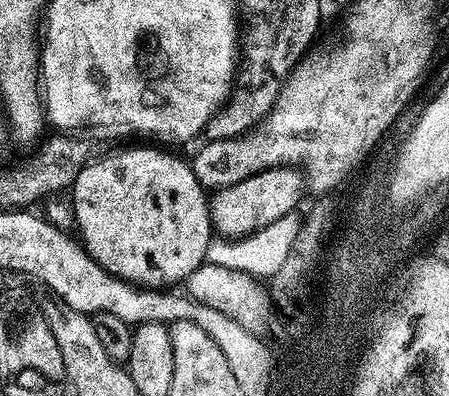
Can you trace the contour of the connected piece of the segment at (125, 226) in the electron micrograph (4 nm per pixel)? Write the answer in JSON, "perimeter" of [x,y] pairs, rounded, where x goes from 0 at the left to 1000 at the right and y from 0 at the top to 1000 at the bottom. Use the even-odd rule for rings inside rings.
{"perimeter":[[[354,369],[327,371],[336,374],[283,374],[276,384],[256,384],[249,394],[229,394],[223,404],[207,407],[209,402],[205,402],[200,409],[187,412],[185,422],[176,427],[167,462],[154,477],[154,505],[163,518],[165,563],[169,568],[176,563],[176,586],[185,593],[185,606],[180,604],[183,624],[196,644],[223,667],[227,677],[236,679],[238,687],[267,697],[269,705],[285,715],[350,732],[361,722],[385,722],[376,717],[405,720],[416,697],[430,692],[430,682],[439,682],[457,664],[461,657],[461,626],[474,604],[474,573],[463,487],[448,470],[448,460],[439,460],[423,412],[414,402],[405,404],[403,396],[388,394],[381,386],[388,381],[365,379]]]}

